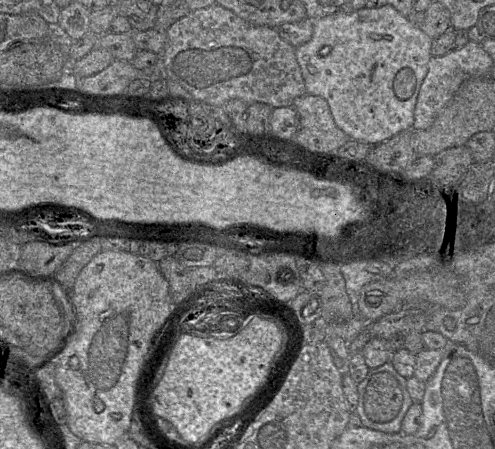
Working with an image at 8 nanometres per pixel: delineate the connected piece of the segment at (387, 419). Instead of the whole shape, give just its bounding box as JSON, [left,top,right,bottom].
[354,370,414,433]

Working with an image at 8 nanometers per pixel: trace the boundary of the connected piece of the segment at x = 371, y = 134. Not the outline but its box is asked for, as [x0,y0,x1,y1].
[295,5,432,145]

